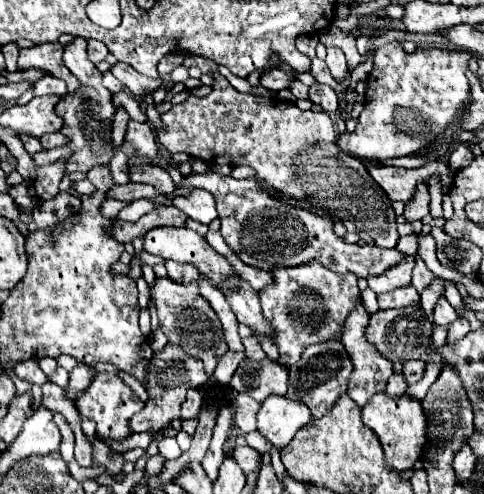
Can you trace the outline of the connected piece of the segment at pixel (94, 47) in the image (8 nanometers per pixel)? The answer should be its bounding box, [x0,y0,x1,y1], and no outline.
[88,39,108,63]

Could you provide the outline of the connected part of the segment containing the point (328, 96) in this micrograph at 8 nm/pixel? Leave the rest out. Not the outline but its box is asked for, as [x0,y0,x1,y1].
[308,83,338,113]

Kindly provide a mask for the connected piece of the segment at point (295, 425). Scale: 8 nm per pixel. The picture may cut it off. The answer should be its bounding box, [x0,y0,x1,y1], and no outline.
[258,395,310,449]

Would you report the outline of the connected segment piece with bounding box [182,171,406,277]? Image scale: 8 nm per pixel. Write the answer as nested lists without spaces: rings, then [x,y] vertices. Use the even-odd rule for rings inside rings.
[[[214,171],[202,175],[188,175],[182,187],[206,189],[216,197],[218,217],[222,221],[224,241],[238,253],[246,265],[260,267],[264,271],[272,267],[294,267],[306,261],[318,261],[336,273],[356,273],[358,277],[380,275],[392,269],[396,261],[404,259],[398,249],[382,249],[376,245],[348,245],[332,231],[332,217],[318,215],[298,205],[288,205],[272,197],[256,179],[234,179]]]

